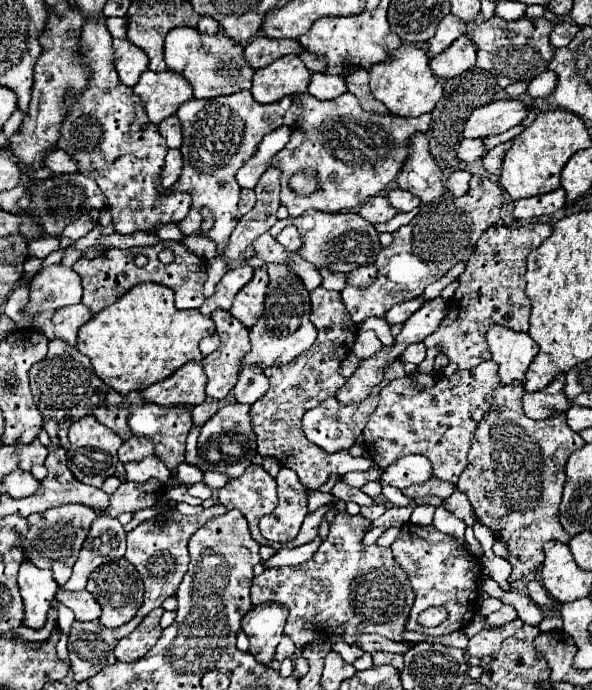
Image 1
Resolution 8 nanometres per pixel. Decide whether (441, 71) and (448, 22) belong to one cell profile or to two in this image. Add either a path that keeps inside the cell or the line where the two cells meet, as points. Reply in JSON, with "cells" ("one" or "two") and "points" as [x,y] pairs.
{"cells":"two","points":[[431,56],[438,56],[454,40],[457,40],[462,34],[466,33]]}

